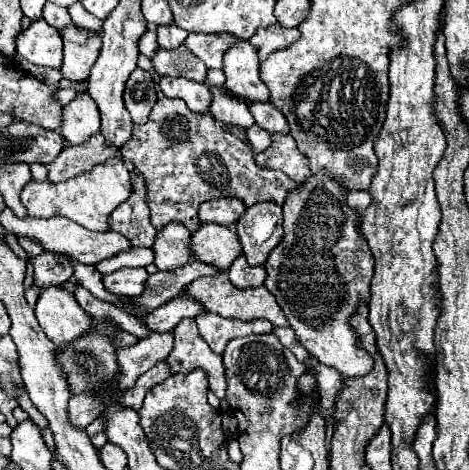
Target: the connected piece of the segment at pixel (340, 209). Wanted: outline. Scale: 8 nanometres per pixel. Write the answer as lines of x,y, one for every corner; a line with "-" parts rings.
322,171
312,175
298,191
292,191
284,203
284,239
270,253
266,261
268,279
264,287
276,297
280,309
284,311
290,327
296,333
296,339
326,367
334,367
342,377
362,377
372,369
372,357
358,349
358,337
352,333
348,319
354,315
358,301
370,299
370,279
374,271
374,257
364,241
358,223
356,211
344,203
346,189
340,183
328,179

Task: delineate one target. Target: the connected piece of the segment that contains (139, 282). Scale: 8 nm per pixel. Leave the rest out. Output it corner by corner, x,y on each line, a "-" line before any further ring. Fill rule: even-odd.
138,267
138,269
118,269
110,275
102,277
102,283
106,287
106,291
114,293
114,295
126,295
126,297
138,297
144,291
144,281
146,281
148,273
146,269

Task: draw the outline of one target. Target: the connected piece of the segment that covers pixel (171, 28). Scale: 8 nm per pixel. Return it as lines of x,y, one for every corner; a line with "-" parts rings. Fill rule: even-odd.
174,23
158,27
158,45
160,45
160,49
176,49
178,45
184,43
186,37
188,37
188,31
180,29

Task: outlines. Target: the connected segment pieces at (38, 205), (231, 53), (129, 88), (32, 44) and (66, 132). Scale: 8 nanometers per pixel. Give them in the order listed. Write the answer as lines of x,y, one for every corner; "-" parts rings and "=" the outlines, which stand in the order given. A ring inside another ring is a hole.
122,157
108,159
106,163
96,165
92,171
84,175
76,175
64,183
48,183
48,181
30,181
22,193
20,201
26,207
30,217
68,217
74,223
92,229
92,231
108,231
108,215
124,203
132,193
132,179
126,171
=
238,41
234,47
230,47
224,53
224,75
226,75
226,87
250,101
268,101
268,89
262,83
258,75
258,55
256,47
252,47
248,41
=
136,69
124,89
124,103
134,123
146,123
148,115
156,103
156,87
150,71
=
44,19
34,21
16,39
16,51
34,65
60,67
62,65
62,37
=
86,93
76,95
74,101
64,105
60,135
66,145
80,145
100,131
100,115
94,99

